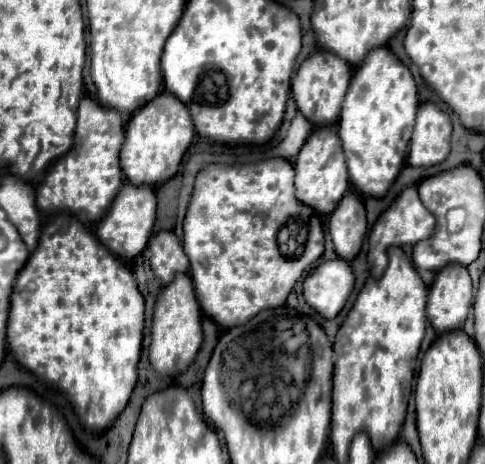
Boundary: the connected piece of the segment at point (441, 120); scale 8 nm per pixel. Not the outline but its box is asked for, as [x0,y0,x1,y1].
[409,102,451,168]

